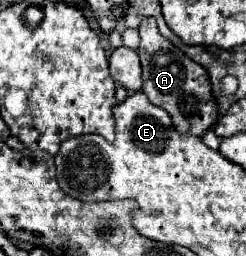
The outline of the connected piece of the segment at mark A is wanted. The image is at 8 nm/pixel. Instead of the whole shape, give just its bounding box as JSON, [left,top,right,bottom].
[138,17,218,137]

